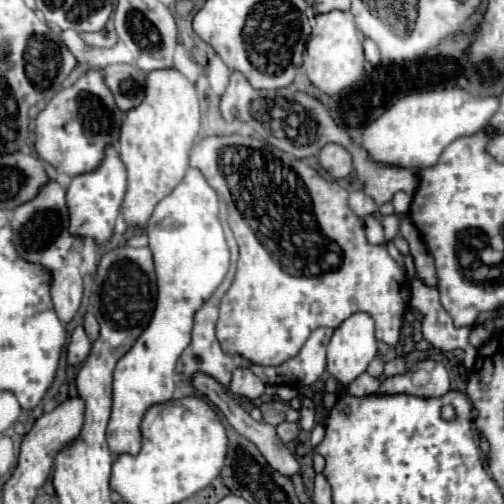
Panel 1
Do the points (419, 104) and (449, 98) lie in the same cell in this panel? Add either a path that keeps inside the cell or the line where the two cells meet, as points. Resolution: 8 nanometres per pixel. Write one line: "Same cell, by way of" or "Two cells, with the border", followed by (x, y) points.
Same cell, by way of (434, 100)

